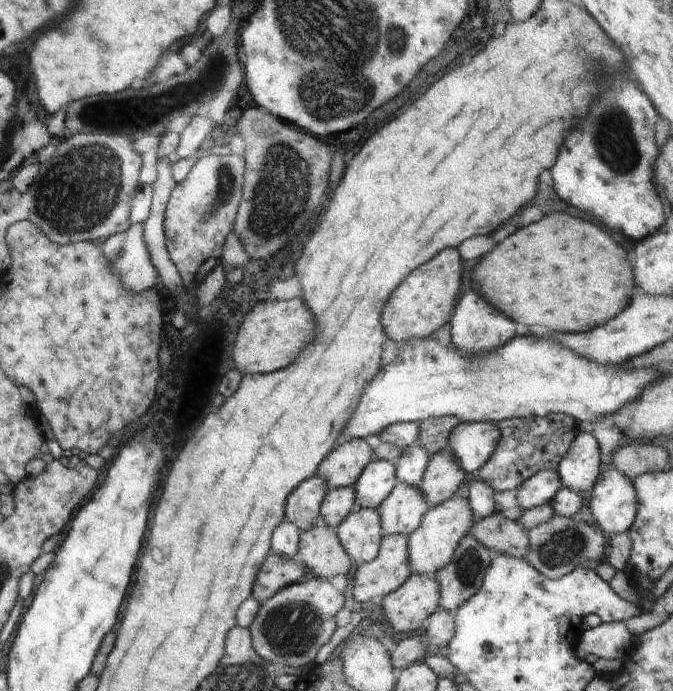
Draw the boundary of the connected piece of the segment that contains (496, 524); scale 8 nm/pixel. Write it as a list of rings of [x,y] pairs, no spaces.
[[[495,512],[480,522],[473,522],[469,535],[492,554],[524,560],[528,552],[528,532],[520,522],[507,520],[503,514]]]

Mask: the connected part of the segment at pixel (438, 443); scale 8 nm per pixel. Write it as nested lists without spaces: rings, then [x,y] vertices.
[[[456,416],[430,417],[419,423],[418,442],[426,446],[428,454],[446,450],[452,430],[460,423]]]

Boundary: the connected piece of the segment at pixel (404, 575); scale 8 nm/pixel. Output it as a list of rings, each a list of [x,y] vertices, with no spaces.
[[[391,534],[385,535],[380,542],[378,556],[370,562],[357,565],[354,575],[353,597],[357,602],[380,601],[387,594],[398,590],[411,575],[410,562],[408,562],[408,535]]]

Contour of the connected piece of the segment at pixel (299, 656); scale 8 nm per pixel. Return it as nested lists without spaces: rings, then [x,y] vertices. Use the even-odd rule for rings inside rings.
[[[316,577],[280,588],[274,596],[260,603],[250,624],[252,646],[258,656],[275,666],[306,666],[336,630],[336,614],[344,608],[344,595],[327,580]]]

